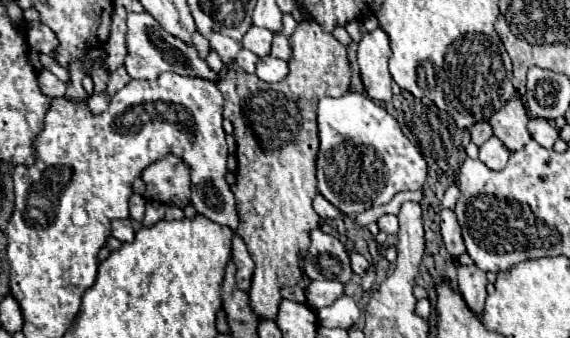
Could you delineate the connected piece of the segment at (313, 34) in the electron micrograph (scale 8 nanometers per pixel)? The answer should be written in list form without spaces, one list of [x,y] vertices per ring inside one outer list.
[[[302,20],[290,38],[292,58],[290,74],[276,84],[266,84],[258,76],[244,70],[228,70],[218,82],[218,90],[224,96],[224,116],[234,126],[238,174],[232,192],[236,196],[240,226],[238,234],[246,242],[246,248],[254,260],[254,276],[250,288],[250,306],[258,318],[276,318],[278,304],[282,298],[304,302],[304,290],[298,294],[298,286],[310,284],[312,280],[302,272],[302,254],[308,252],[310,232],[318,226],[320,216],[312,208],[312,198],[318,194],[316,188],[316,156],[318,156],[318,126],[316,126],[316,104],[324,96],[342,96],[350,86],[350,64],[346,48],[330,34],[322,32],[314,20]]]

